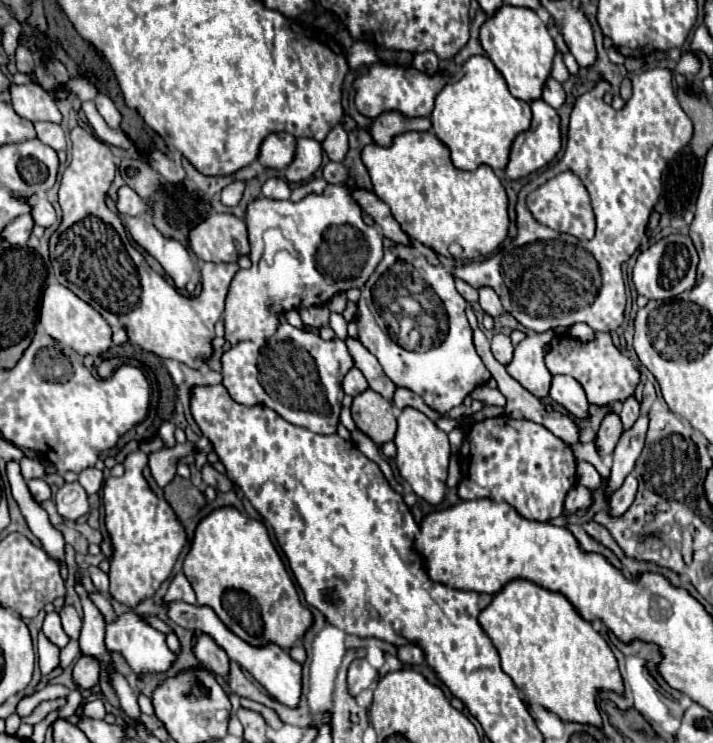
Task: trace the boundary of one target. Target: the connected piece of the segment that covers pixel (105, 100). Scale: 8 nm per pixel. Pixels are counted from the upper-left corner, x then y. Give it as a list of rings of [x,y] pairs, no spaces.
[[[98,94],[98,96],[94,98],[94,104],[96,104],[100,116],[106,120],[106,124],[108,124],[110,128],[118,128],[118,126],[120,126],[120,112],[116,110],[114,102],[112,102],[108,96]]]

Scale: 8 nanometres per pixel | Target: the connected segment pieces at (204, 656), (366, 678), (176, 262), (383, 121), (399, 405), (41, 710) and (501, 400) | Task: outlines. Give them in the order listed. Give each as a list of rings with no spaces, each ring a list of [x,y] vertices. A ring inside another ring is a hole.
[[[202,634],[194,646],[194,656],[208,668],[212,670],[214,674],[218,676],[228,676],[230,672],[230,658],[226,656],[226,652],[222,648],[216,646],[216,642]]]
[[[366,658],[354,660],[348,668],[348,692],[356,698],[362,690],[370,688],[370,684],[378,678],[378,672],[368,664]]]
[[[128,218],[126,228],[130,230],[136,244],[140,244],[150,256],[154,256],[166,274],[176,282],[178,288],[184,288],[194,272],[194,262],[190,252],[176,240],[164,238],[150,220],[146,218]]]
[[[382,112],[376,120],[372,120],[368,132],[380,146],[390,146],[392,138],[408,132],[408,130],[430,130],[432,124],[428,118],[404,118],[400,112]]]
[[[396,388],[394,398],[392,398],[392,404],[394,404],[396,410],[402,410],[402,408],[406,408],[406,406],[412,406],[412,408],[424,412],[424,414],[426,414],[428,418],[432,418],[432,420],[436,420],[436,418],[442,416],[442,414],[434,412],[432,408],[428,408],[428,406],[424,404],[424,400],[422,400],[418,394],[414,394],[412,390],[408,390],[408,388]]]
[[[56,698],[56,700],[48,700],[48,702],[42,702],[30,716],[26,716],[22,722],[24,724],[30,724],[30,726],[34,726],[34,724],[38,724],[38,722],[42,722],[52,710],[56,710],[56,708],[60,708],[64,704],[64,698]]]
[[[488,386],[476,388],[470,396],[476,398],[476,400],[482,400],[482,402],[488,404],[488,406],[500,406],[500,408],[504,408],[504,404],[506,404],[506,398],[502,396],[502,392],[500,392],[500,390],[492,390],[492,388],[488,388]]]

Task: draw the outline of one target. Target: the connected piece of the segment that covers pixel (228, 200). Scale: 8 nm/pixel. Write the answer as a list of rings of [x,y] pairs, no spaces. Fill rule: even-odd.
[[[234,180],[232,184],[228,184],[228,186],[222,190],[220,200],[222,200],[222,204],[226,204],[226,206],[236,206],[236,204],[240,202],[240,198],[242,198],[242,192],[244,192],[244,182]]]

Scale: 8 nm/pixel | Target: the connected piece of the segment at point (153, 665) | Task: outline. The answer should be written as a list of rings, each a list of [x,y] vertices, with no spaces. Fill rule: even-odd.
[[[124,612],[118,616],[116,622],[110,622],[106,626],[106,648],[110,652],[118,652],[124,656],[124,660],[128,662],[128,666],[138,674],[138,676],[146,676],[146,674],[162,674],[166,670],[172,668],[172,664],[176,662],[176,654],[168,648],[166,644],[166,634],[158,632],[156,628],[152,628],[148,622],[144,622],[140,618],[140,614],[136,612]]]

